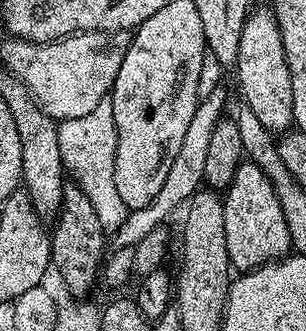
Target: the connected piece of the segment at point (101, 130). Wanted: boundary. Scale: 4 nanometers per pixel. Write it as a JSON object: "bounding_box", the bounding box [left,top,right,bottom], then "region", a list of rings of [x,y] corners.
{"bounding_box":[58,98,129,230],"region":[[[105,98],[94,106],[90,113],[76,120],[61,120],[58,124],[58,142],[60,157],[67,175],[90,198],[94,210],[98,214],[98,222],[102,222],[105,230],[115,230],[122,226],[129,209],[122,198],[118,198],[118,190],[114,186],[114,162],[116,161],[116,123],[111,99]]]}

